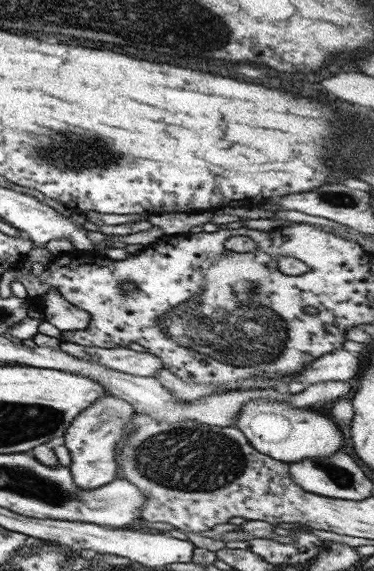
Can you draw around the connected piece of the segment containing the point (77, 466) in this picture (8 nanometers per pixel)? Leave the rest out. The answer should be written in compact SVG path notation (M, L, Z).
M106 394L80 411L64 431L64 443L70 455L69 468L74 484L82 490L92 490L114 480L118 474L118 445L131 432L129 420L136 412L122 398Z

